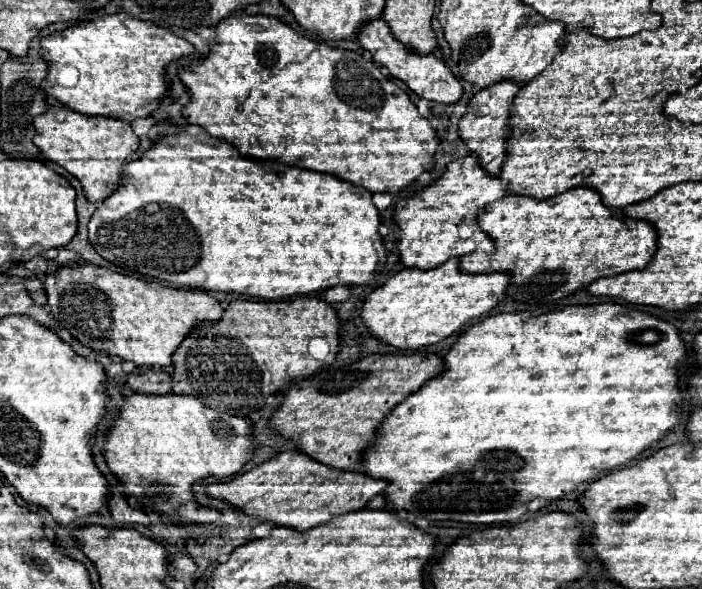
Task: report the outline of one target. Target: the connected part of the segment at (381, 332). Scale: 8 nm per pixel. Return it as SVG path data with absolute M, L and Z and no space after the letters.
M452 258L438 268L420 270L404 268L394 274L384 286L376 288L364 302L362 320L370 332L402 350L436 344L458 332L464 324L490 312L508 292L510 274L466 274L460 272L460 260Z

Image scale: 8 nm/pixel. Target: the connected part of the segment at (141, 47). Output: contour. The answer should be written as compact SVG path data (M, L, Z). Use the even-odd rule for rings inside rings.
M126 14L102 16L42 40L42 56L48 60L48 74L42 80L42 88L70 110L88 116L110 116L132 124L158 110L168 92L166 66L194 54L194 50L190 42L152 22Z

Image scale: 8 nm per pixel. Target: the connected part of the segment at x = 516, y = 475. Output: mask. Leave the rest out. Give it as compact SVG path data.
M602 302L592 306L564 306L540 316L526 318L526 312L510 312L488 316L482 322L468 328L458 342L444 356L444 372L434 380L428 380L418 392L400 402L382 422L378 438L364 454L364 472L374 478L390 482L386 498L394 504L394 510L420 512L428 520L458 520L476 524L506 524L516 520L534 518L534 512L546 508L552 500L564 498L566 494L582 488L586 482L604 476L604 472L626 466L638 458L646 448L666 436L680 422L676 404L682 402L682 390L678 386L680 366L686 362L686 346L680 330L666 320L646 314L636 308L628 308L616 302Z

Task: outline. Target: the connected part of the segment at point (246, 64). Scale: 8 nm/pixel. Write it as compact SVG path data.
M238 12L238 14L232 14L230 18L222 20L216 26L216 38L212 40L212 50L210 50L208 58L204 62L200 62L200 64L192 64L186 72L180 74L180 80L188 86L190 98L192 98L190 104L182 110L184 118L190 124L202 126L210 136L230 142L242 156L254 158L254 160L280 160L280 162L290 164L290 166L302 166L302 168L318 170L318 172L328 172L328 174L334 174L336 178L342 178L342 180L352 182L356 186L364 186L372 194L386 194L386 192L396 194L396 192L402 192L408 184L418 180L418 176L424 170L430 170L434 166L434 154L438 152L438 148L442 144L436 130L428 124L428 120L424 116L418 114L418 108L410 100L408 92L398 88L390 78L386 78L380 72L378 66L374 66L372 62L366 62L356 52L322 46L322 42L300 36L286 22L282 22L280 18L274 18L274 16L264 16L264 14L254 14L252 16L252 14L246 14L246 12Z

